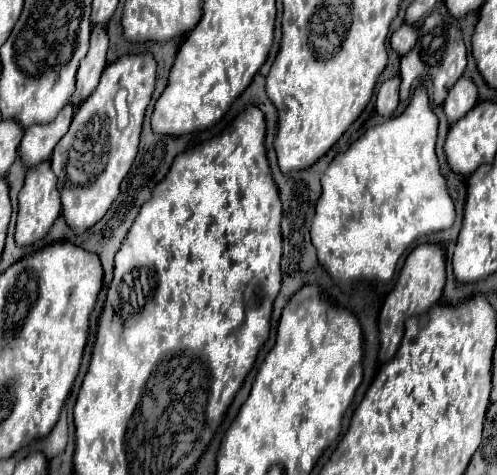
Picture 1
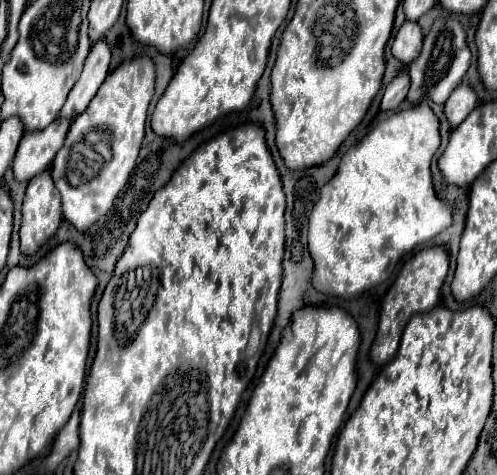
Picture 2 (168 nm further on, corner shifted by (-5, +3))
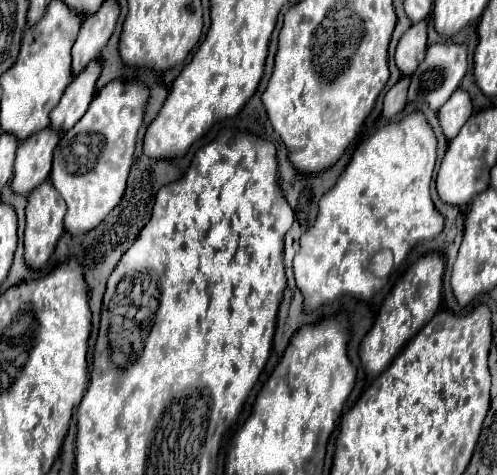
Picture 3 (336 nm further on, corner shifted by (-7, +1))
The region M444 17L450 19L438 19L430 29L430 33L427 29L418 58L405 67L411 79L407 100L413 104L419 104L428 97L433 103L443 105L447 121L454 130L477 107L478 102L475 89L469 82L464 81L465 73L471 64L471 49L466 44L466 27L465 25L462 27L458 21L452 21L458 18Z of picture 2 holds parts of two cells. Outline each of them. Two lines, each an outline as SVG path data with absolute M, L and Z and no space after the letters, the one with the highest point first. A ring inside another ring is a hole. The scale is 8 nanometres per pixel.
M444 16L450 19L438 19L436 23L434 23L434 27L430 29L430 33L428 29L423 37L423 47L420 52L418 58L415 58L415 61L411 61L408 66L405 67L407 73L409 73L411 79L411 86L409 89L409 93L407 93L407 100L413 104L419 104L419 102L423 102L426 97L431 99L433 103L443 105L450 93L457 89L458 85L464 81L465 73L468 71L471 64L471 49L466 44L466 27L465 25L462 27L458 21L452 21L454 18L452 16Z
M463 81L450 93L448 100L443 103L444 113L451 129L458 127L466 116L477 107L477 93L469 82Z

